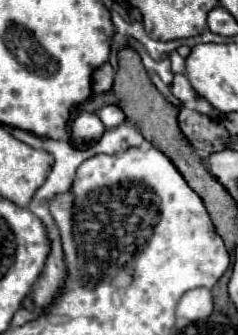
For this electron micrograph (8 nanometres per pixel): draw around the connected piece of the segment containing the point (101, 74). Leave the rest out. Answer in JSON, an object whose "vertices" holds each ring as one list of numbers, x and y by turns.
{"vertices":[[104,64,94,72,92,90,94,92,108,92,112,88,112,82,114,82,114,70,110,64]]}

